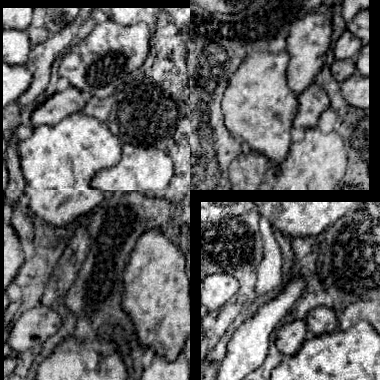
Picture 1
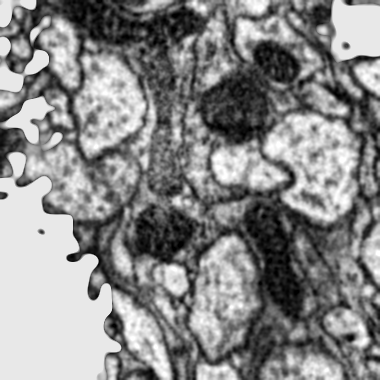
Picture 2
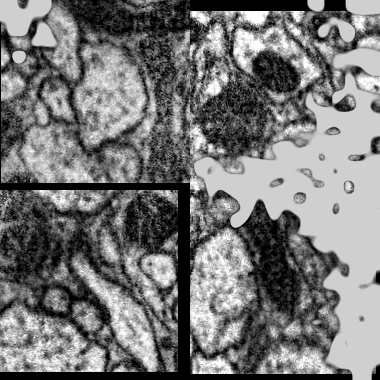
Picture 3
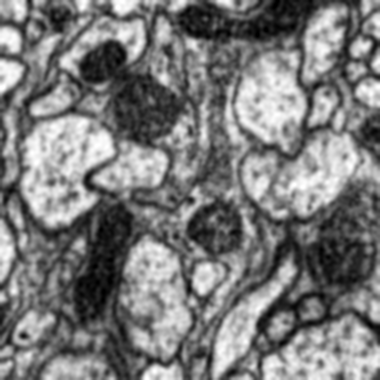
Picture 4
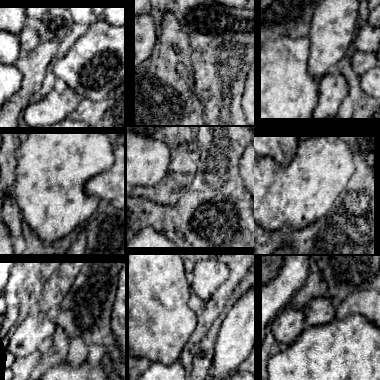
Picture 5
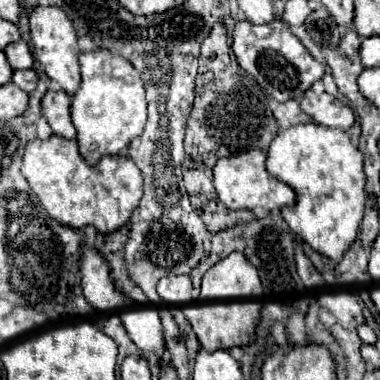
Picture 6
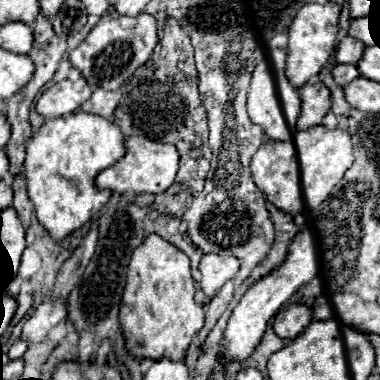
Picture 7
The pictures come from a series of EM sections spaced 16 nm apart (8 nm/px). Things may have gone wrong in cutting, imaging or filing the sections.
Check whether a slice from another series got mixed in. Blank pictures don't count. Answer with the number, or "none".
none

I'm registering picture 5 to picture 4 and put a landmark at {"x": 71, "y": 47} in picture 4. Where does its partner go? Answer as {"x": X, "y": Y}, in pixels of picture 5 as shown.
{"x": 67, "y": 55}

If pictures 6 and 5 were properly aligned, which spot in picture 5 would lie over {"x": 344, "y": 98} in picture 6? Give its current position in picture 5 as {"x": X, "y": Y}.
{"x": 33, "y": 96}

